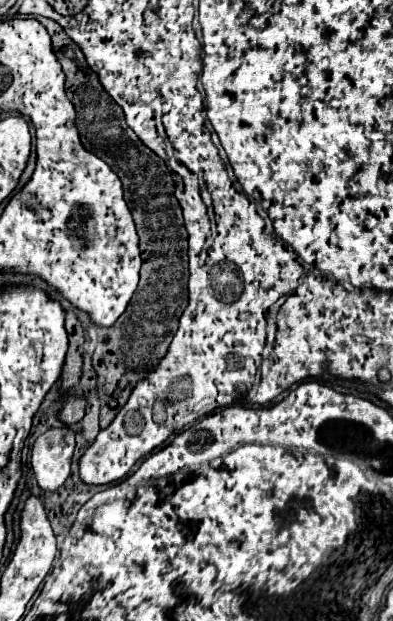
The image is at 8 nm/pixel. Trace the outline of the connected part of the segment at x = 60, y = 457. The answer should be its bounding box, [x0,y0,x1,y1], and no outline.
[32,427,74,491]

